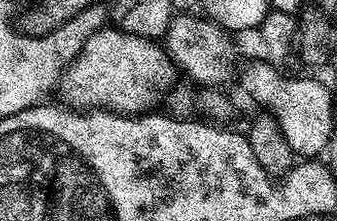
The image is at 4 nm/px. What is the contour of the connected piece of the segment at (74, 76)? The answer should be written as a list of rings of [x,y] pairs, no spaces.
[[[113,25],[100,28],[80,49],[80,53],[70,60],[63,70],[62,78],[56,84],[56,95],[63,104],[71,109],[77,109],[83,113],[88,111],[112,111],[115,115],[140,115],[155,110],[158,102],[165,100],[175,90],[179,68],[170,57],[161,42],[145,39],[132,33],[119,31]]]

